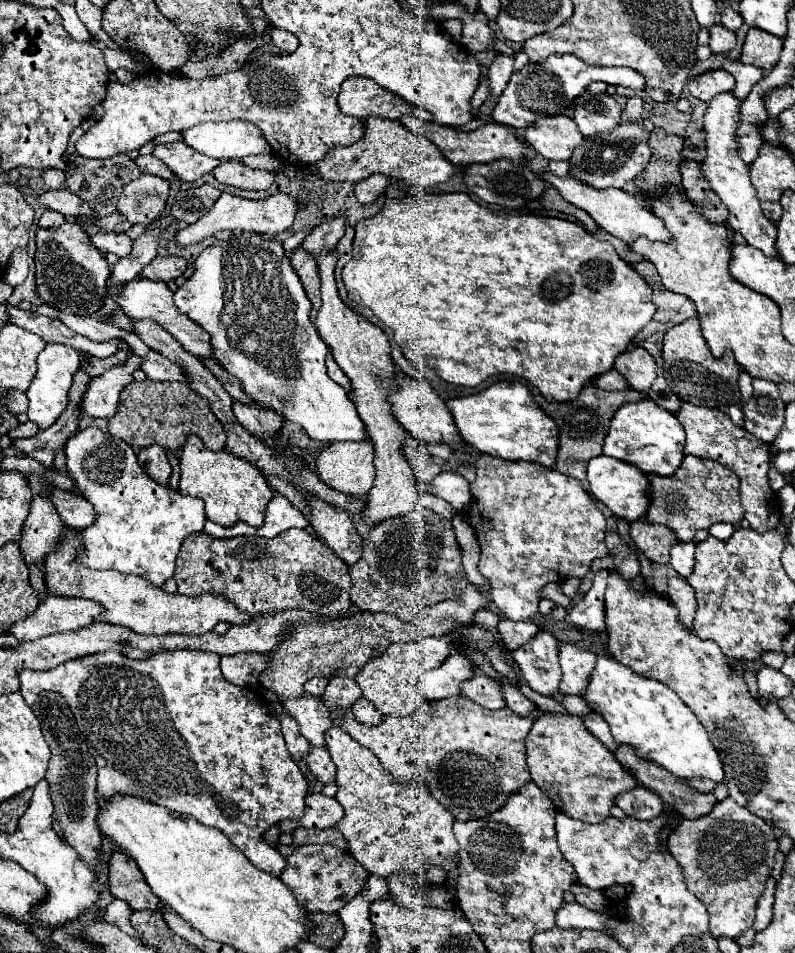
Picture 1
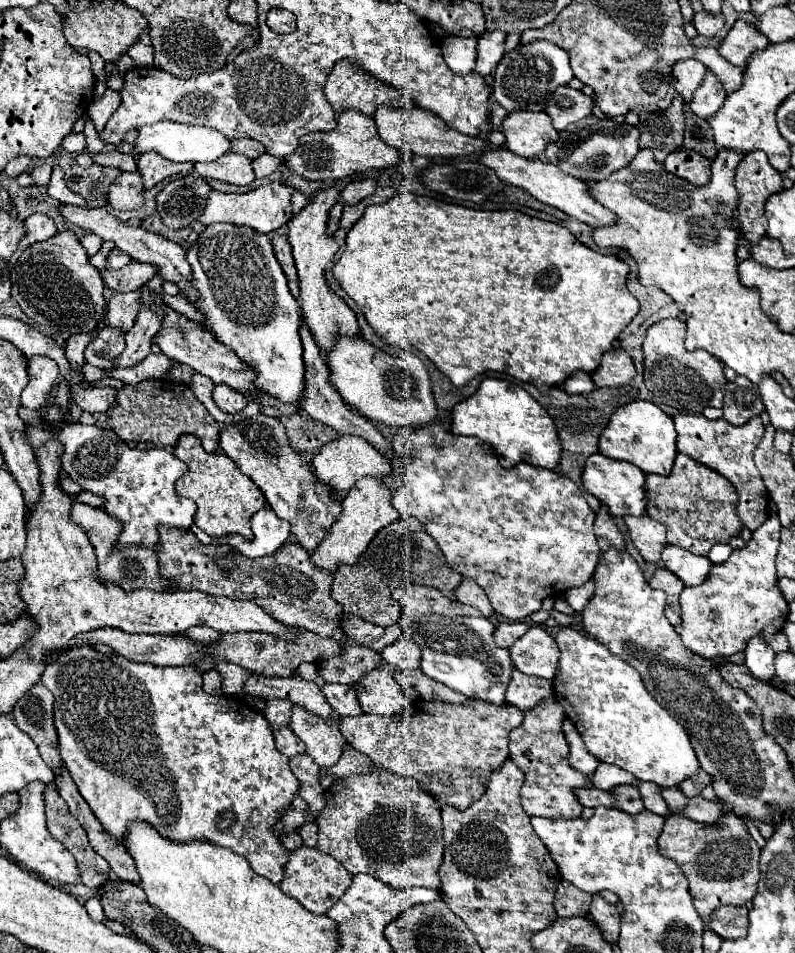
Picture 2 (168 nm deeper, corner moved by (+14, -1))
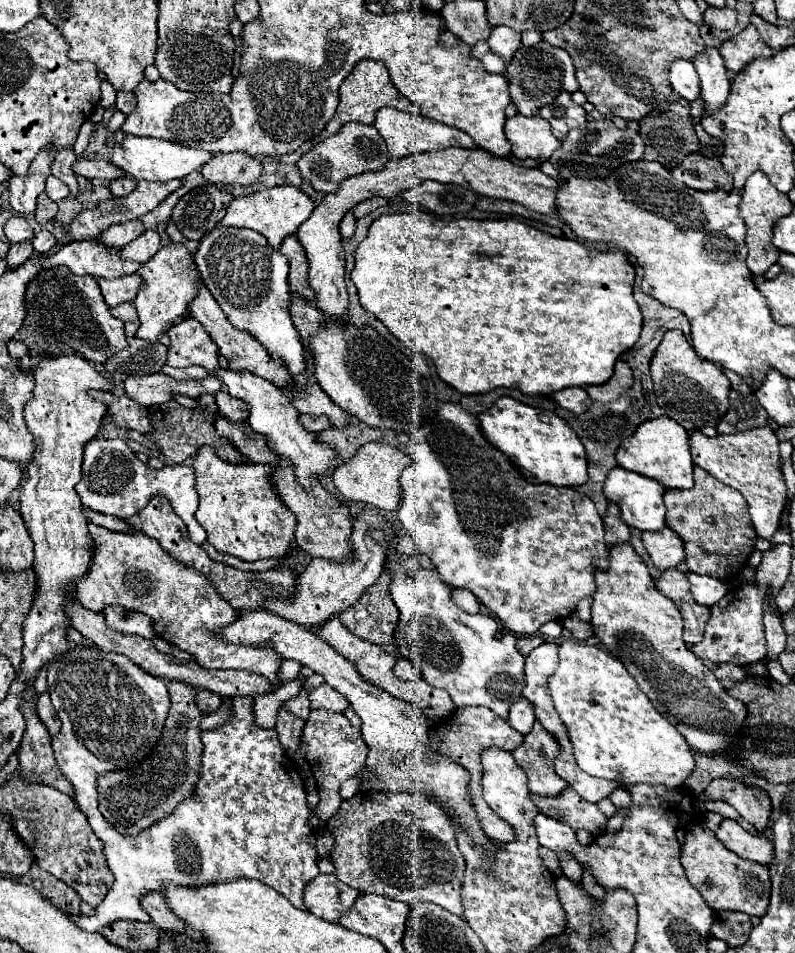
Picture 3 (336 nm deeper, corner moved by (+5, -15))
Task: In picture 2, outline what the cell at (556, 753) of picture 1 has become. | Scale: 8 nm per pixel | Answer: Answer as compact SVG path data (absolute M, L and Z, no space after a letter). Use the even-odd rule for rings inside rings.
M542 700L538 706L526 712L524 722L510 732L510 760L526 774L526 782L520 790L522 808L530 816L546 818L578 818L582 804L576 796L576 788L590 788L592 776L574 770L568 762L570 746L566 742L562 722L566 714L556 700Z

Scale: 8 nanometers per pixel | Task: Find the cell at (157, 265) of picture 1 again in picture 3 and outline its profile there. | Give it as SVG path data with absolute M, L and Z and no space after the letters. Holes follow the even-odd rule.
M137 274L131 276L119 276L119 278L99 278L97 280L101 294L107 302L107 306L115 306L115 304L123 304L123 302L133 302L137 292L139 292L139 284L143 284L143 280L139 280Z

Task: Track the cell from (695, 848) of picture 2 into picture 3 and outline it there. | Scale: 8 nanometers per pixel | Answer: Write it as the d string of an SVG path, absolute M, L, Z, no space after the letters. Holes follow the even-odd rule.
M703 822L687 828L685 846L681 850L681 864L689 882L701 892L711 910L737 910L749 916L763 916L767 912L771 894L769 870L761 864L755 864L751 860L747 862L737 854L731 854L731 850L727 850Z

